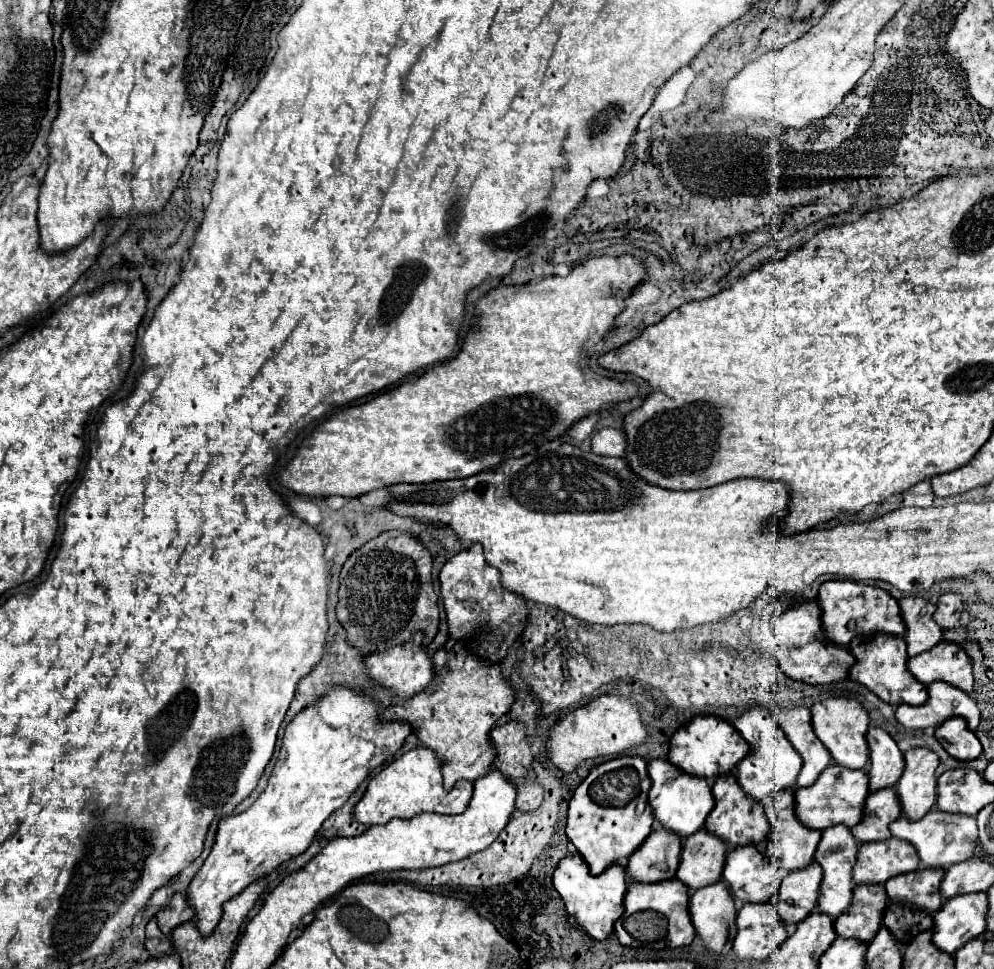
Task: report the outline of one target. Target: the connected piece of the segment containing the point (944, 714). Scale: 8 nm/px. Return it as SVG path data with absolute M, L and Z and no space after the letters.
M936 681L928 685L928 701L924 705L898 705L896 719L908 729L938 727L950 717L964 717L968 727L974 731L978 727L978 705L976 701L958 687Z

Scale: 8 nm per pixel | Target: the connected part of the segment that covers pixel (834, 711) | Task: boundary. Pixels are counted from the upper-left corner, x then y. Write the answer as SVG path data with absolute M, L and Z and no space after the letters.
M828 697L816 705L812 705L812 727L816 737L826 745L832 753L834 761L848 769L862 769L870 757L870 749L866 743L866 731L870 725L868 711L856 699L844 697Z

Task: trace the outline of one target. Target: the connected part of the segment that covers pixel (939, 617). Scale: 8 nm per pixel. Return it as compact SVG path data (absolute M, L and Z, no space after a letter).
M942 593L938 597L938 605L936 605L936 613L934 613L934 621L942 627L942 629L952 629L958 625L960 621L960 613L964 611L964 603L962 603L962 595L960 593Z

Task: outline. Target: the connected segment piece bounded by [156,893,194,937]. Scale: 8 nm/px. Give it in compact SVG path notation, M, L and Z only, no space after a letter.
M176 893L176 895L172 897L172 901L168 903L168 907L156 913L158 927L160 927L160 931L162 931L166 937L170 937L170 933L172 933L174 927L190 921L192 917L194 917L194 911L190 909L190 905L186 903L186 897L184 897L182 893Z

